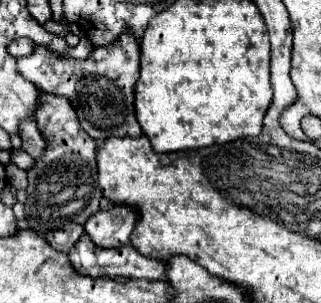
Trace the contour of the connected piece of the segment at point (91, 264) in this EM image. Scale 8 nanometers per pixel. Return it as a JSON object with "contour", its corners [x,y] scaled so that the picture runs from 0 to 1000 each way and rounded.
{"contour":[[[249,779],[249,792],[231,805],[231,818],[218,825],[218,865],[231,878],[237,898],[262,904],[262,911],[386,911],[386,917],[449,917],[449,924],[523,924],[517,917],[517,871],[498,858],[461,858],[449,845],[436,845],[436,832],[424,832],[405,805],[380,812],[380,818],[299,818],[274,779]]]}

